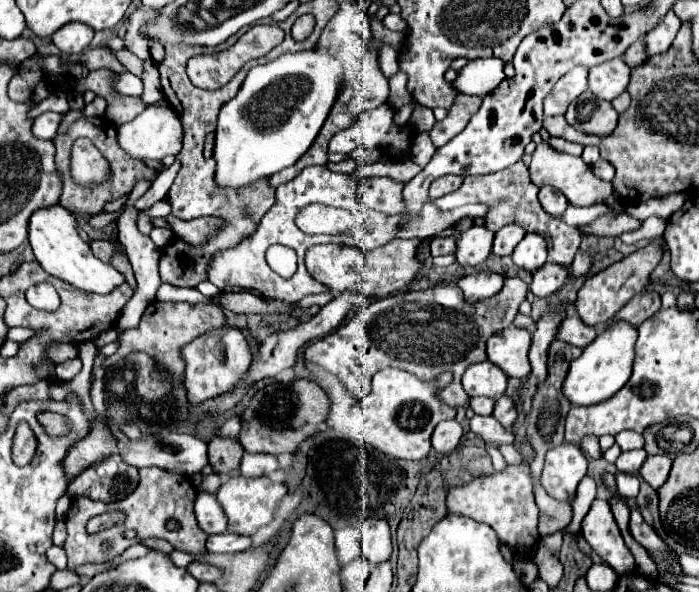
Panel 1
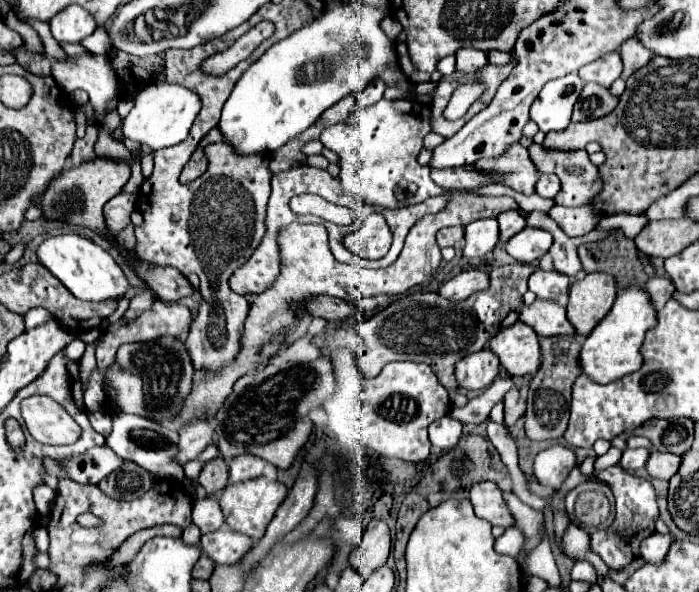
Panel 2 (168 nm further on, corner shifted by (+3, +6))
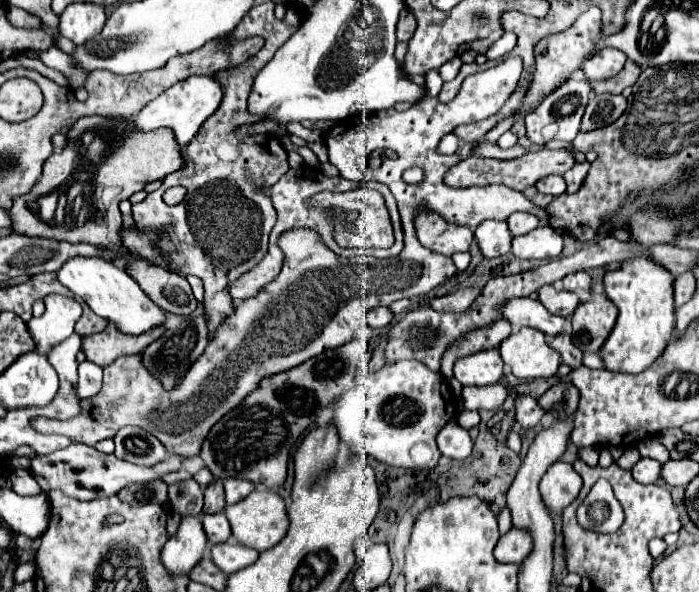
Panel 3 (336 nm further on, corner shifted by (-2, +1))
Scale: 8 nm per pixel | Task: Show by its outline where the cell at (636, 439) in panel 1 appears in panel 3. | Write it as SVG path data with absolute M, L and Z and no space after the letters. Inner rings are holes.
M647 437L639 443L639 453L641 453L641 457L653 457L659 463L665 463L669 459L669 451L659 441L655 441L653 437Z

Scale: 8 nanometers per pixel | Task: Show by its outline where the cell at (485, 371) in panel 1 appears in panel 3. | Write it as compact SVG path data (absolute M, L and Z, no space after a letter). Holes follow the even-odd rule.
M499 349L479 351L469 357L461 357L455 361L455 379L461 385L493 385L503 375L503 359Z

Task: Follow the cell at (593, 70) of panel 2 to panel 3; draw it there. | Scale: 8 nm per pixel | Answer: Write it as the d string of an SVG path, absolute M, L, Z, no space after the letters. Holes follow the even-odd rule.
M605 47L583 65L583 73L587 81L605 81L605 79L615 77L623 69L625 59L627 59L625 53Z

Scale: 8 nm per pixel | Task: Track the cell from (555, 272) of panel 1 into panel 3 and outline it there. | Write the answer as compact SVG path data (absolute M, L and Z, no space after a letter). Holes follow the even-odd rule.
M545 285L539 289L539 301L553 313L561 317L569 317L579 305L579 297L565 289L555 289L553 285Z

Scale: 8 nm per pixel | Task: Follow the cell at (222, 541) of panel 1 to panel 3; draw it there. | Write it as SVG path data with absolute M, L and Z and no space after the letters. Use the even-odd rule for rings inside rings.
M225 541L211 547L211 557L213 557L213 563L225 575L233 575L235 571L241 571L243 567L253 565L255 559L259 557L259 551L245 547L237 541Z

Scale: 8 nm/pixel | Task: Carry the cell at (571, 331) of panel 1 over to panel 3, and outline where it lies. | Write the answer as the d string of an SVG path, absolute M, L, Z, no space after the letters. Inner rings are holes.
M511 299L503 307L503 317L511 321L513 329L515 327L533 327L545 335L559 335L565 331L565 319L559 315L551 315L541 301L537 299Z

